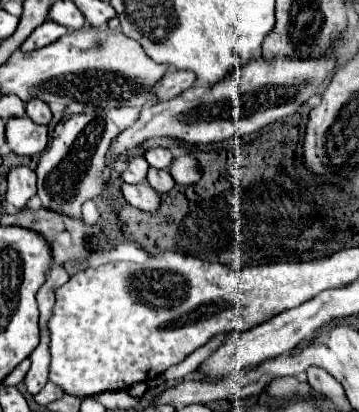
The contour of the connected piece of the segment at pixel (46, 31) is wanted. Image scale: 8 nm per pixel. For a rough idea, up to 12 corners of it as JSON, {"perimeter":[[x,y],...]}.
{"perimeter":[[47,19],[25,39],[21,51],[61,39],[67,27]]}

